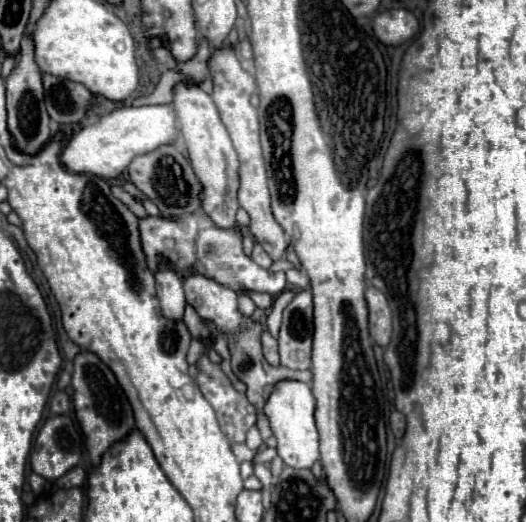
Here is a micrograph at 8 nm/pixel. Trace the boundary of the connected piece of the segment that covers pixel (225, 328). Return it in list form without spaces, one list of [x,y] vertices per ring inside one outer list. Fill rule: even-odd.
[[[192,275],[184,279],[184,291],[186,291],[186,301],[196,309],[200,319],[206,323],[212,323],[216,331],[228,341],[230,349],[230,365],[232,373],[246,385],[246,399],[260,411],[264,407],[264,387],[274,385],[280,379],[298,379],[298,381],[312,381],[312,373],[306,371],[292,371],[286,367],[272,367],[264,355],[262,355],[262,345],[260,345],[260,335],[262,335],[262,325],[252,321],[250,317],[244,317],[238,311],[238,295],[232,289],[226,289],[224,285],[218,285],[216,281],[210,281],[208,277],[202,275]]]

